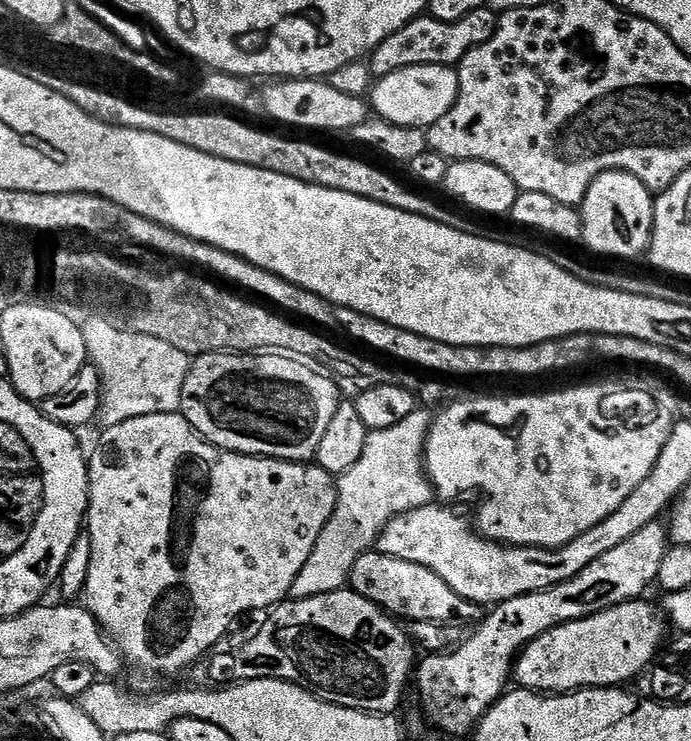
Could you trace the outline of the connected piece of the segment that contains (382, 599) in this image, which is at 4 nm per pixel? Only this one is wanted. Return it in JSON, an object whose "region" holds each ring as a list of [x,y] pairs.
{"region":[[[375,550],[362,553],[358,562],[354,562],[350,587],[404,622],[421,620],[452,626],[458,622],[455,620],[477,619],[477,605],[454,594],[454,590],[450,590],[450,586],[446,586],[446,582],[442,582],[434,570],[426,570],[426,566],[418,566],[414,562],[402,562],[402,558],[390,558]]]}

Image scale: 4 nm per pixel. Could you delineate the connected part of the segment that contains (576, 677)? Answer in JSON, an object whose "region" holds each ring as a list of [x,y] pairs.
{"region":[[[647,599],[627,600],[614,607],[600,611],[584,620],[572,620],[569,624],[560,624],[536,640],[528,643],[527,649],[514,661],[514,680],[521,689],[545,694],[563,694],[581,688],[617,687],[639,677],[640,673],[651,664],[659,653],[659,646],[668,626],[663,613]]]}

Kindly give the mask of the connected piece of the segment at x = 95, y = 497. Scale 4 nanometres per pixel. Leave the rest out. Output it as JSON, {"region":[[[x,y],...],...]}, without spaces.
{"region":[[[179,411],[172,413],[152,413],[146,414],[144,417],[130,418],[128,421],[118,422],[117,425],[105,427],[100,436],[100,441],[96,444],[96,449],[90,452],[88,456],[88,510],[86,513],[86,531],[90,536],[90,568],[86,577],[86,584],[83,590],[83,599],[86,601],[86,607],[92,613],[92,617],[99,622],[100,627],[114,641],[115,647],[118,649],[121,657],[125,661],[128,660],[132,664],[148,664],[148,668],[152,672],[157,672],[160,676],[172,676],[175,672],[180,672],[183,668],[191,666],[195,660],[203,661],[215,649],[221,640],[229,635],[232,623],[239,618],[243,612],[256,612],[259,608],[263,610],[271,609],[273,606],[281,603],[291,593],[294,586],[294,578],[298,578],[298,574],[306,566],[306,558],[310,558],[310,554],[314,550],[314,546],[318,542],[318,538],[322,534],[322,530],[326,526],[326,522],[330,522],[330,518],[334,514],[334,506],[336,505],[336,482],[337,477],[332,476],[326,470],[322,470],[319,464],[315,462],[297,462],[295,460],[272,460],[268,456],[244,456],[241,452],[225,452],[223,448],[215,448],[209,444],[207,440],[199,437],[193,432],[190,422]]]}

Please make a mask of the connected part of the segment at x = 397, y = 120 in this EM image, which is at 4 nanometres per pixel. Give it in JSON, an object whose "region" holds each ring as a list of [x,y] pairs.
{"region":[[[447,64],[410,66],[406,70],[394,70],[394,74],[379,77],[370,88],[370,108],[379,119],[394,122],[398,126],[427,129],[458,98],[459,71]]]}

